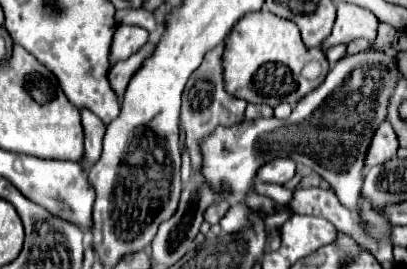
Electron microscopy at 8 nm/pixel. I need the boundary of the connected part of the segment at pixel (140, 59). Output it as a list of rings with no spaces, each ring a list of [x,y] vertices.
[[[147,42],[137,54],[133,54],[131,58],[127,58],[123,62],[117,62],[113,66],[113,70],[109,74],[109,80],[111,80],[111,86],[115,88],[115,92],[119,96],[123,96],[123,92],[125,92],[131,76],[143,66],[143,62],[153,54],[153,50],[155,50],[155,42]]]

